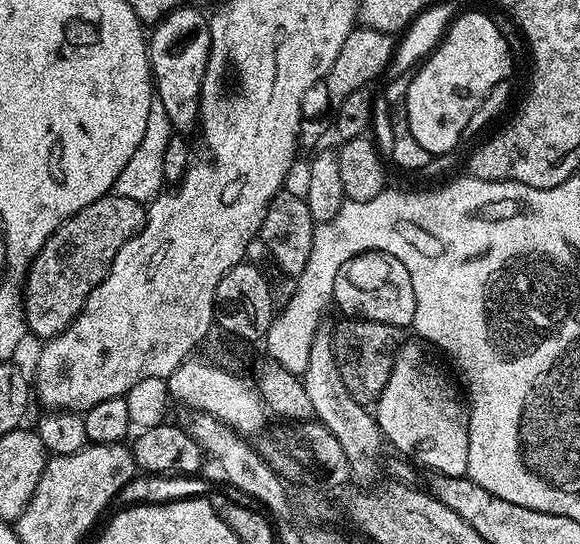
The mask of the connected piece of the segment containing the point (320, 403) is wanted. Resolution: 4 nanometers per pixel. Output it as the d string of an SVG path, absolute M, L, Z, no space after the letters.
M330 323L320 324L313 338L313 347L309 350L309 366L303 371L301 379L305 394L309 394L309 402L313 402L314 419L333 434L337 434L337 442L341 442L341 450L345 450L352 477L356 481L359 479L363 486L370 485L367 483L377 479L379 472L381 473L381 457L384 455L383 448L385 449L383 431L374 415L364 405L357 403L341 382L341 372L337 370L335 357L335 338Z

